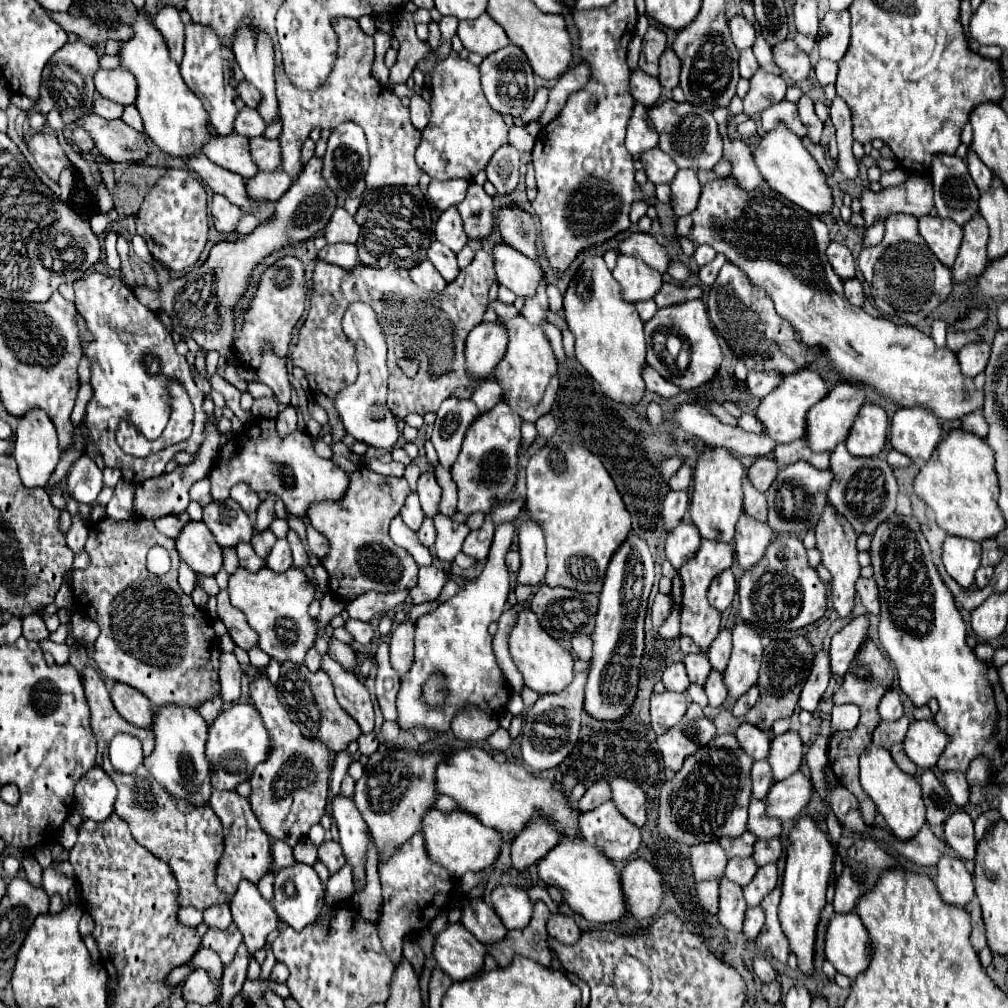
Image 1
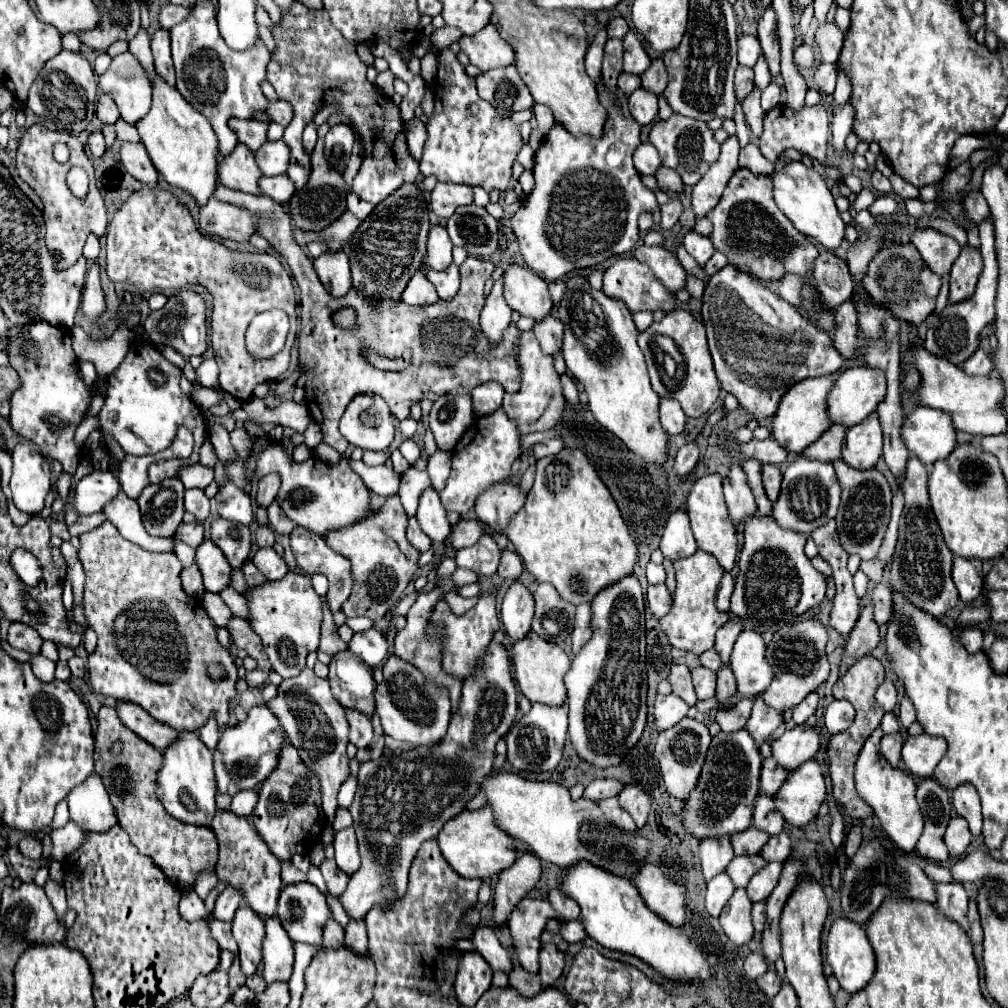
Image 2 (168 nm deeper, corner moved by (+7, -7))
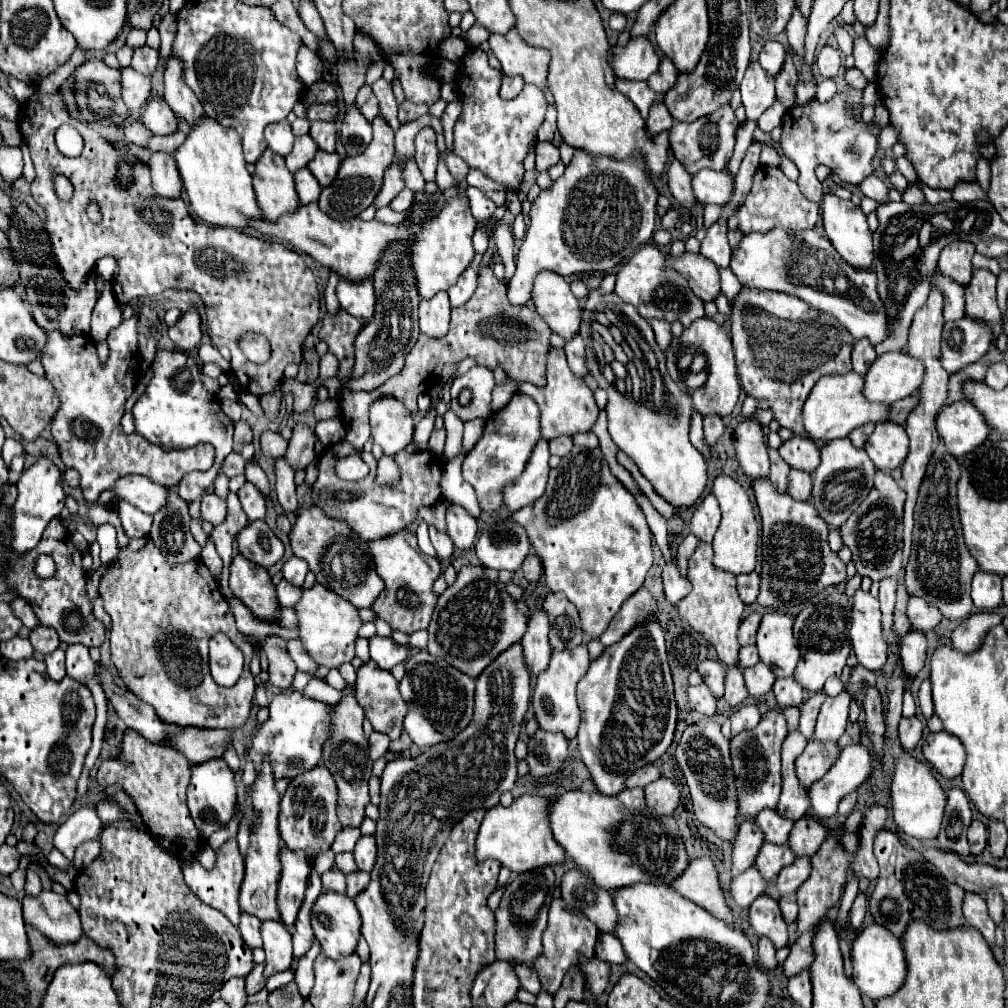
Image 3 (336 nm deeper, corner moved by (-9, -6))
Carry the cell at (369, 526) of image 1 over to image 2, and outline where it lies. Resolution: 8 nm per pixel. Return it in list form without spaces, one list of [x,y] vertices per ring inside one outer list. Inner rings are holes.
[[[394,494],[386,498],[386,504],[380,510],[372,510],[372,516],[366,516],[364,520],[358,520],[348,528],[340,528],[324,536],[326,544],[344,558],[348,558],[352,564],[354,586],[350,598],[342,604],[342,612],[346,614],[346,618],[364,616],[370,620],[380,620],[400,600],[402,592],[406,590],[408,582],[416,572],[416,562],[420,556],[420,552],[412,548],[406,538],[402,548],[402,536],[406,536],[406,522],[408,516],[402,508],[400,496]]]

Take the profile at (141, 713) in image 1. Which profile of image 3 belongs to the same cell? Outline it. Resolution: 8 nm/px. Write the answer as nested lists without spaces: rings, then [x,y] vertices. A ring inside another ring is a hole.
[[[166,725],[170,745],[184,753],[184,757],[196,765],[208,759],[218,759],[232,745],[232,731],[228,729],[180,729],[176,725]]]

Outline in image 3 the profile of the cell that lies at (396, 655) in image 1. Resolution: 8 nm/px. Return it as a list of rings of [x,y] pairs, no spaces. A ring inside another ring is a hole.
[[[464,565],[458,579],[448,587],[434,609],[428,633],[428,651],[470,677],[478,677],[500,653],[518,643],[526,631],[526,617],[514,605],[496,569]]]

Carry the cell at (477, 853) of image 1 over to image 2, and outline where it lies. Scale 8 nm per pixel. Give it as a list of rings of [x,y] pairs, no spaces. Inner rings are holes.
[[[488,806],[474,810],[474,812],[462,812],[460,816],[454,816],[444,824],[440,834],[436,836],[440,852],[444,860],[452,866],[454,872],[458,872],[462,878],[488,878],[494,874],[500,874],[504,868],[508,868],[514,862],[514,838],[510,838],[506,832],[498,830],[494,824],[492,810]]]

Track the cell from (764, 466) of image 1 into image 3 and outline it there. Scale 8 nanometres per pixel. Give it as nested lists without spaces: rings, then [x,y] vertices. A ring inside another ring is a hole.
[[[792,469],[788,477],[788,495],[796,501],[808,501],[812,495],[812,475]]]

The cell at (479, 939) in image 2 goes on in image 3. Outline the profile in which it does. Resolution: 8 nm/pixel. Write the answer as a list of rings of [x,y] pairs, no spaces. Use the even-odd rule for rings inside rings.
[[[514,965],[514,969],[516,969],[516,975],[520,979],[520,985],[526,991],[530,991],[532,995],[538,995],[542,987],[540,987],[540,979],[538,979],[538,973],[534,971],[534,967],[530,967],[530,965]]]

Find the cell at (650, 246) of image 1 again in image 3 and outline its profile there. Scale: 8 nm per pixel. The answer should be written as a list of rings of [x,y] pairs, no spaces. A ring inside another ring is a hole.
[[[684,253],[682,257],[672,257],[668,255],[668,263],[682,273],[692,291],[702,299],[702,301],[716,301],[716,297],[722,293],[720,291],[720,275],[718,267],[710,261],[704,259],[704,255],[694,255],[694,253]]]

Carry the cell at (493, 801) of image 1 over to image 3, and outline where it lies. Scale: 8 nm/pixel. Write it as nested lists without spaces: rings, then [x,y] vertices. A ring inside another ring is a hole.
[[[566,791],[556,797],[550,807],[550,827],[578,869],[610,893],[634,883],[672,885],[690,863],[672,815],[656,815],[648,809],[644,815],[628,811],[616,797],[602,793]]]

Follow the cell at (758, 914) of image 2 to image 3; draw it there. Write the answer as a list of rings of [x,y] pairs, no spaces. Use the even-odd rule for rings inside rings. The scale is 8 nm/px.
[[[780,899],[780,909],[782,909],[782,915],[786,919],[786,923],[794,923],[796,921],[796,915],[798,915],[798,903],[796,899]]]

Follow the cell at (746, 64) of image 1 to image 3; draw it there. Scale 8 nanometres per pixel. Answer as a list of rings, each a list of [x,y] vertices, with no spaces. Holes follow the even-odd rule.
[[[750,63],[744,79],[740,83],[742,103],[746,109],[746,117],[758,121],[758,117],[774,103],[774,77],[768,75],[760,63]]]

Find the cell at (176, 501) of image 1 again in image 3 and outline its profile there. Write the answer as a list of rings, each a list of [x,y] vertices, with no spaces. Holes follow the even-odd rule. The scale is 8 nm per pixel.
[[[170,489],[168,505],[154,513],[150,539],[168,557],[168,563],[188,563],[200,557],[202,547],[190,535],[188,503],[180,499],[176,489]]]

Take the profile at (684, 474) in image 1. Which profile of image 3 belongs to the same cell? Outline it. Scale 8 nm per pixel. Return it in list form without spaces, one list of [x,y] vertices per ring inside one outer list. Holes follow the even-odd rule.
[[[704,415],[704,435],[710,445],[714,445],[724,433],[724,423],[720,415]]]

